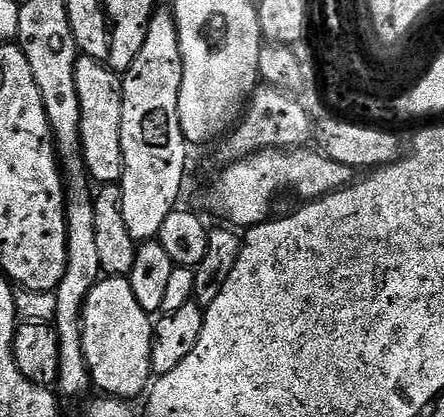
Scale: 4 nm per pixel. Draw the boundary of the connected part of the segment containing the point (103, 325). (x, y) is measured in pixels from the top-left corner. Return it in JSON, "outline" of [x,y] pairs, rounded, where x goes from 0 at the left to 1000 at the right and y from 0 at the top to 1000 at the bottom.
{"outline":[[[232,662],[205,691],[185,731],[185,832],[189,863],[203,885],[203,914],[214,928],[223,926],[232,947],[277,959],[318,957],[331,942],[342,916],[342,825],[347,823],[349,775],[340,755],[315,739],[306,707],[297,700],[291,664],[252,667]]]}

